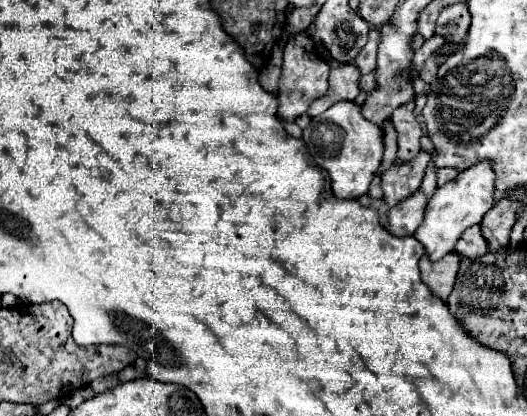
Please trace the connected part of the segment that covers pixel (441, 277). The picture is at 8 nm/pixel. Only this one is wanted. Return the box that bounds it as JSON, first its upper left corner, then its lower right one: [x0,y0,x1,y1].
[420,253,460,301]

